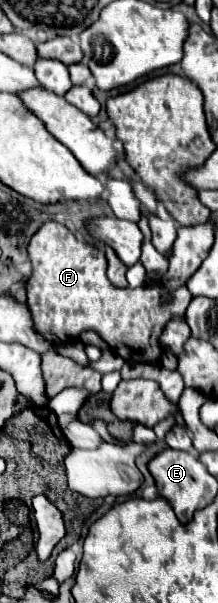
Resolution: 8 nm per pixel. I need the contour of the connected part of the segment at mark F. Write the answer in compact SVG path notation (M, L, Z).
M48 221L42 225L40 231L34 233L32 241L28 243L28 255L32 261L32 277L24 283L26 287L26 305L30 309L30 317L34 321L34 329L50 343L60 345L66 339L78 337L82 331L92 329L102 335L102 339L128 363L156 363L160 359L162 347L158 347L160 333L166 325L166 321L174 315L184 315L192 295L186 287L178 289L172 295L172 301L168 305L160 305L162 287L160 285L146 285L136 289L118 289L114 287L106 277L106 257L104 251L78 241L62 223Z

